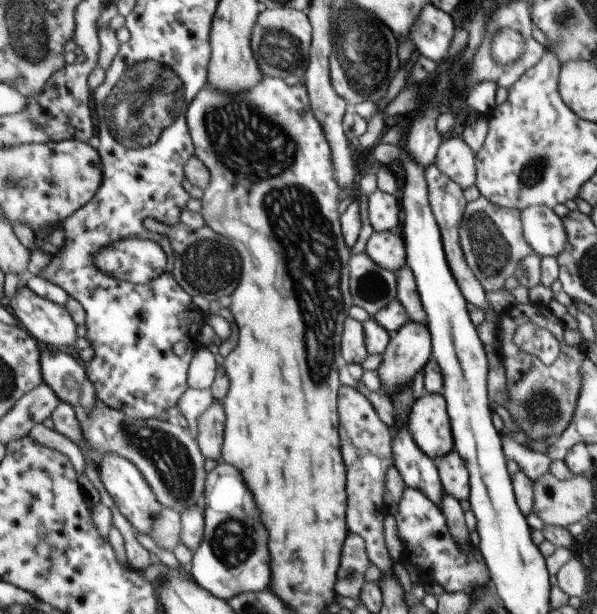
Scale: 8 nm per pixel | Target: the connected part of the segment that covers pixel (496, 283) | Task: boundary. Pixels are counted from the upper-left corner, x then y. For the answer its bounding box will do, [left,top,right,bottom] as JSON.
[458,195,533,292]

